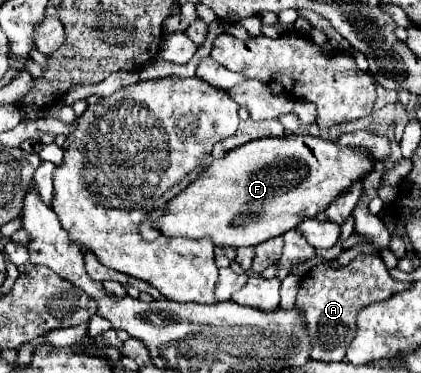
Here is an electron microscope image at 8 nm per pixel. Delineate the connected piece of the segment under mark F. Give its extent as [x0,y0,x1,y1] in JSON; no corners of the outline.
[155,135,375,247]

